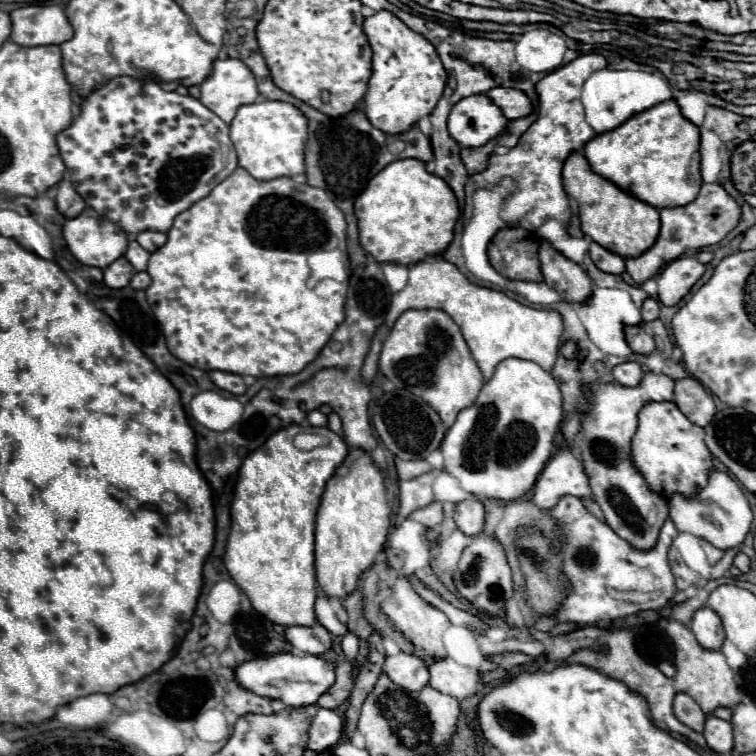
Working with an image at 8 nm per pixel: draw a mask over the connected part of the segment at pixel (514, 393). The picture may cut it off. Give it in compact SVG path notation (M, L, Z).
M504 359L504 361L496 367L492 379L484 383L484 387L482 387L482 391L480 391L476 403L474 403L472 407L468 407L468 409L460 411L456 423L454 423L454 425L448 429L448 433L444 435L444 441L442 441L442 445L440 445L440 451L442 451L442 455L444 455L444 471L448 471L452 477L456 477L456 479L460 481L460 487L462 487L464 491L476 495L476 497L488 497L488 499L500 499L500 501L518 501L518 499L522 499L522 497L526 497L526 495L530 493L530 489L534 487L538 475L542 473L542 469L544 469L544 465L546 465L546 461L550 459L552 449L554 449L554 437L556 437L556 433L558 433L558 429L560 429L560 421L562 421L562 393L560 393L558 385L556 385L554 377L552 377L548 371L544 371L540 365L532 363L532 361L524 361L524 359Z

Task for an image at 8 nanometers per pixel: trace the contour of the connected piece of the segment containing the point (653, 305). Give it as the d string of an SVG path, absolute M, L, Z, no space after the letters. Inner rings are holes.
M648 297L644 301L644 305L642 305L642 319L644 321L654 321L654 319L658 319L658 311L660 311L658 301L652 299L652 297Z

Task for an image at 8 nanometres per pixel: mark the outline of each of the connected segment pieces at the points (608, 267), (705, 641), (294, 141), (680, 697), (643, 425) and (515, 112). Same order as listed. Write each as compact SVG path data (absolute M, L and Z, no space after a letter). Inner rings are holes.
M590 243L590 257L594 261L594 265L604 271L604 273L610 273L610 275L622 275L626 271L626 263L622 257L602 249L600 245L596 243Z
M708 607L698 609L688 627L694 633L696 641L706 651L718 651L722 647L724 629L720 625L720 617L716 617L716 613L712 613L712 609L708 609Z
M258 101L242 105L230 125L230 139L234 143L238 165L244 167L254 179L296 177L304 173L304 145L308 137L306 117L288 103L282 101Z
M678 693L674 697L674 715L684 723L688 725L690 729L702 733L704 731L704 721L706 721L706 715L704 711L696 705L696 701L692 697L688 697L686 693Z
M646 403L638 413L638 431L630 443L632 465L642 473L646 485L670 499L680 493L684 499L694 499L708 483L712 455L704 443L704 429L690 423L676 403Z
M496 87L486 93L504 113L506 119L522 119L532 113L532 101L528 99L526 93L518 89L506 89L506 87Z

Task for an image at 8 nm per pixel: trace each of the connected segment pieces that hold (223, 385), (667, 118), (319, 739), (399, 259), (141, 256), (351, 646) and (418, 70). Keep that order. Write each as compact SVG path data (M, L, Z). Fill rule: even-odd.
M212 371L210 373L210 379L214 381L214 385L218 389L224 389L224 391L230 391L232 395L242 395L246 391L246 385L242 381L240 375L236 373L226 373L226 371Z
M674 99L658 103L620 127L596 135L582 149L590 169L632 197L656 207L688 205L700 191L700 129L682 117Z
M320 709L316 719L310 723L308 729L308 749L310 751L324 751L338 743L342 733L342 719L332 709Z
M394 161L384 167L354 203L360 245L378 263L414 265L446 251L458 221L458 201L448 183L424 169L422 161Z
M130 241L130 243L128 243L128 251L126 251L124 257L128 257L128 261L132 263L132 267L134 267L136 271L146 271L150 253L148 253L146 249L142 249L136 241Z
M348 633L346 637L342 637L340 645L342 645L344 657L346 657L348 661L354 661L354 659L356 659L356 655L358 655L358 649L360 649L360 639L358 639L356 635Z
M388 11L368 17L364 21L364 33L374 53L372 77L364 97L364 113L376 129L388 135L406 133L414 127L414 123L434 111L434 55L438 53L422 35L410 31ZM408 77L412 81L408 81Z

